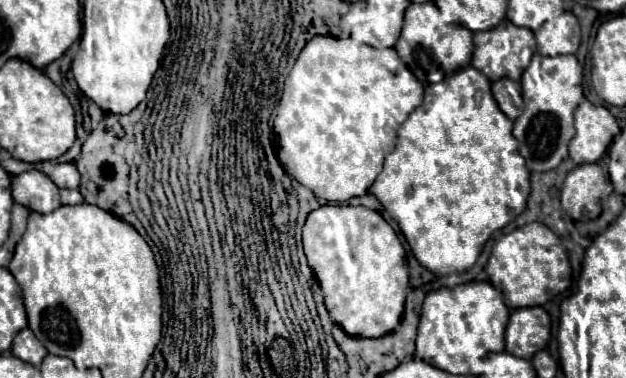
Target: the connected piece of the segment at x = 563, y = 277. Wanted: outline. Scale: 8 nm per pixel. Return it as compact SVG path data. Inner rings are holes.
M526 223L516 231L504 235L492 249L486 265L490 283L502 291L509 309L534 307L548 303L556 293L570 285L570 263L556 233L544 223Z

